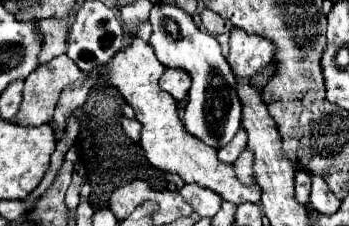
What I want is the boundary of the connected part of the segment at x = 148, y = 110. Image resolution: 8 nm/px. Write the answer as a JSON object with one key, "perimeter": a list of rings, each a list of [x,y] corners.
{"perimeter":[[[134,38],[134,42],[120,50],[112,60],[96,70],[96,74],[104,76],[112,86],[116,86],[126,100],[126,104],[132,106],[136,112],[136,120],[142,124],[140,132],[140,144],[146,152],[146,158],[152,166],[156,166],[162,172],[178,174],[186,184],[198,184],[202,188],[210,188],[212,192],[220,194],[224,200],[242,204],[242,202],[260,202],[260,186],[258,184],[242,184],[232,164],[224,164],[216,156],[216,148],[206,146],[204,142],[198,142],[192,134],[188,134],[178,118],[176,100],[162,92],[158,86],[160,76],[164,74],[164,66],[158,62],[152,46],[146,40]]]}

